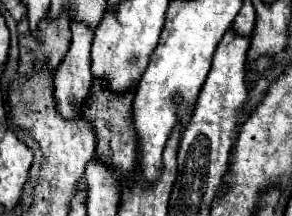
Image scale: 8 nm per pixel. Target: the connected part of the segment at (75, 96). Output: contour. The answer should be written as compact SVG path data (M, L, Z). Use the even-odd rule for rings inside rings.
M70 22L72 42L70 50L62 58L56 74L54 74L54 96L58 102L58 110L64 118L74 118L76 110L82 106L86 96L90 94L92 72L90 72L90 46L92 46L92 30L84 22Z

